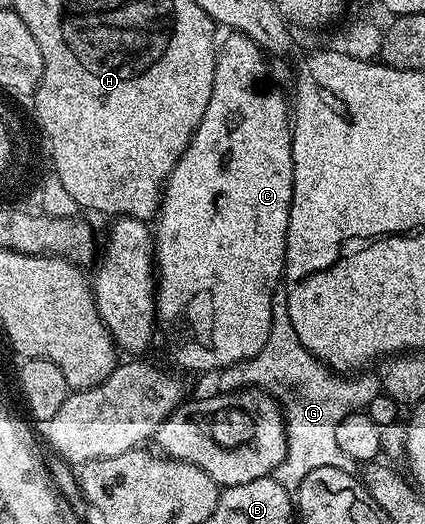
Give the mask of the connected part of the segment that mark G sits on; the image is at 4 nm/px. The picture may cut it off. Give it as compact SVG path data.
M279 288L273 293L273 319L267 344L263 344L254 358L216 371L215 378L220 393L231 394L249 387L263 390L277 399L285 415L287 452L285 459L277 465L275 477L284 490L293 492L303 480L307 480L307 472L315 472L315 468L331 468L335 460L341 458L339 444L335 444L335 428L339 428L339 420L364 411L379 393L378 375L365 373L369 372L356 376L334 372L303 348L299 336L295 336L295 328L291 328L284 289Z

